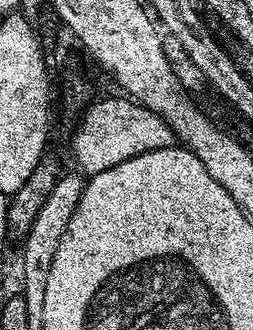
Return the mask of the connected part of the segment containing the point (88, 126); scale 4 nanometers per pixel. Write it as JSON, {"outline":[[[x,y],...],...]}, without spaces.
{"outline":[[[127,96],[119,97],[93,101],[79,115],[80,123],[72,138],[72,154],[85,175],[106,172],[106,168],[114,168],[114,164],[122,164],[122,160],[134,160],[134,156],[142,156],[142,152],[158,152],[158,148],[177,145],[176,131],[162,120],[162,116]]]}

